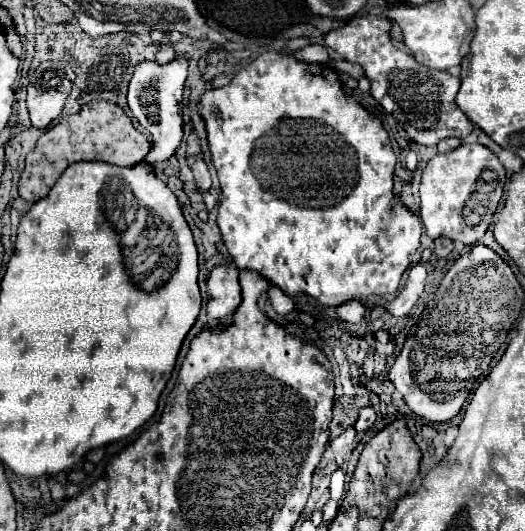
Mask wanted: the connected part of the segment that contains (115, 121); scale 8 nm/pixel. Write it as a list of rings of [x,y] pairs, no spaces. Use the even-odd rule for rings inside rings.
[[[101,100],[85,104],[77,114],[63,116],[51,130],[47,130],[39,140],[35,150],[25,160],[25,170],[19,178],[19,196],[29,202],[37,202],[49,194],[59,176],[69,164],[87,160],[87,162],[105,162],[113,166],[135,166],[143,162],[149,152],[151,142],[141,134],[125,110],[113,102]]]

